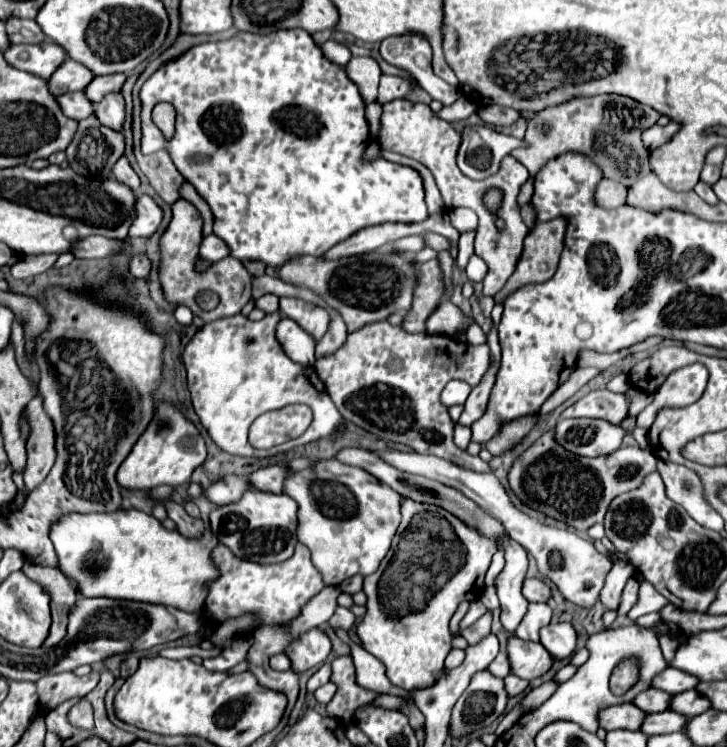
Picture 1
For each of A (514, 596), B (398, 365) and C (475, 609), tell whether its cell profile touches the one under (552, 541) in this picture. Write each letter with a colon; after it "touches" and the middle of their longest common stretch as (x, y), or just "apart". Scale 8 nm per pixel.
A: touches (519, 543)
B: touches (450, 461)
C: apart

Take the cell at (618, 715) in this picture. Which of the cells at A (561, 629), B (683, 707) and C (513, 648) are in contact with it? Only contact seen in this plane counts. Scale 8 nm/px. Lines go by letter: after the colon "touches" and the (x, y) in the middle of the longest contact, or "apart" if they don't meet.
A: apart
B: apart
C: apart

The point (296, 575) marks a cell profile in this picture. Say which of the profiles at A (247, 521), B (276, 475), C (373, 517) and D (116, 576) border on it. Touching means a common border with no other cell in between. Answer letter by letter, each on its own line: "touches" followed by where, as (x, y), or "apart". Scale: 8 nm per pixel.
A: touches (257, 561)
B: apart
C: touches (313, 563)
D: touches (214, 578)

